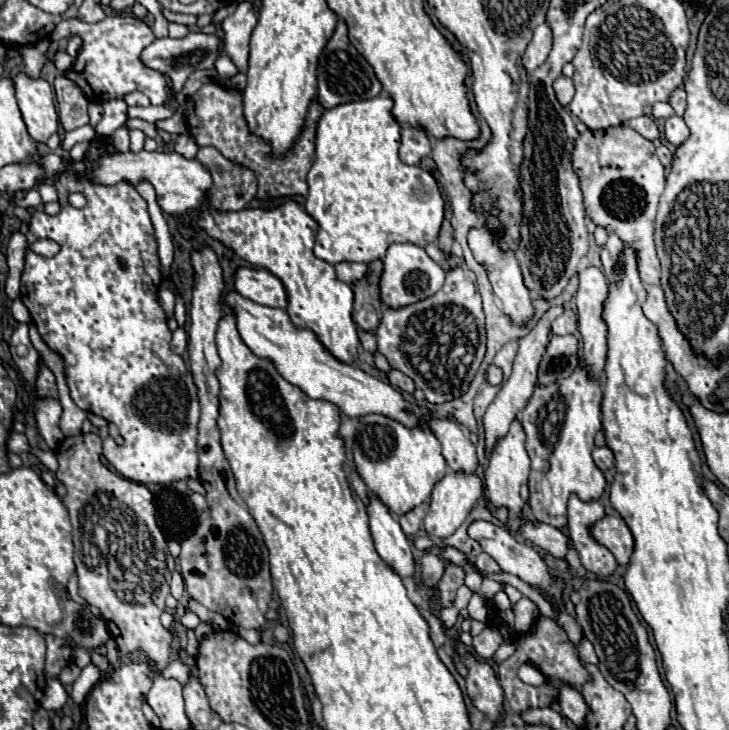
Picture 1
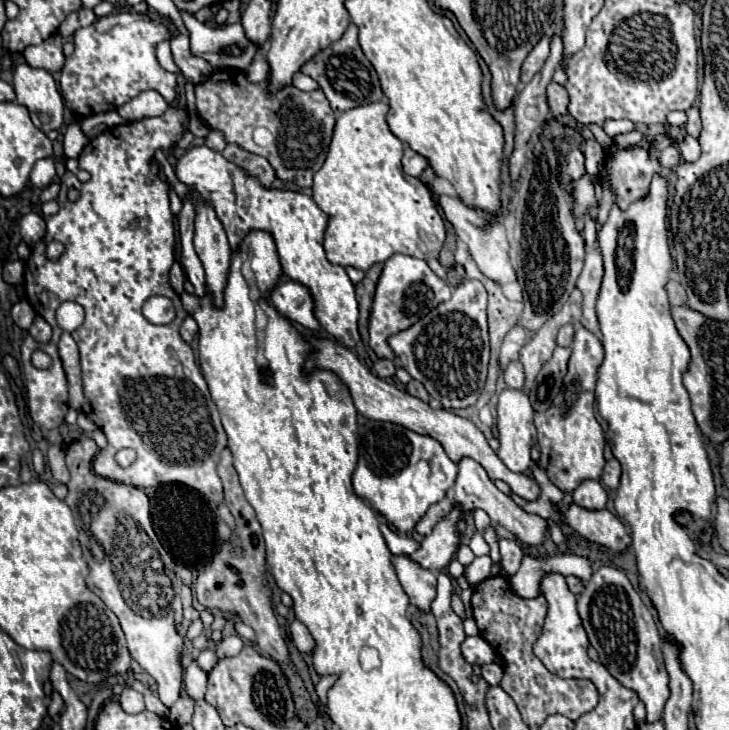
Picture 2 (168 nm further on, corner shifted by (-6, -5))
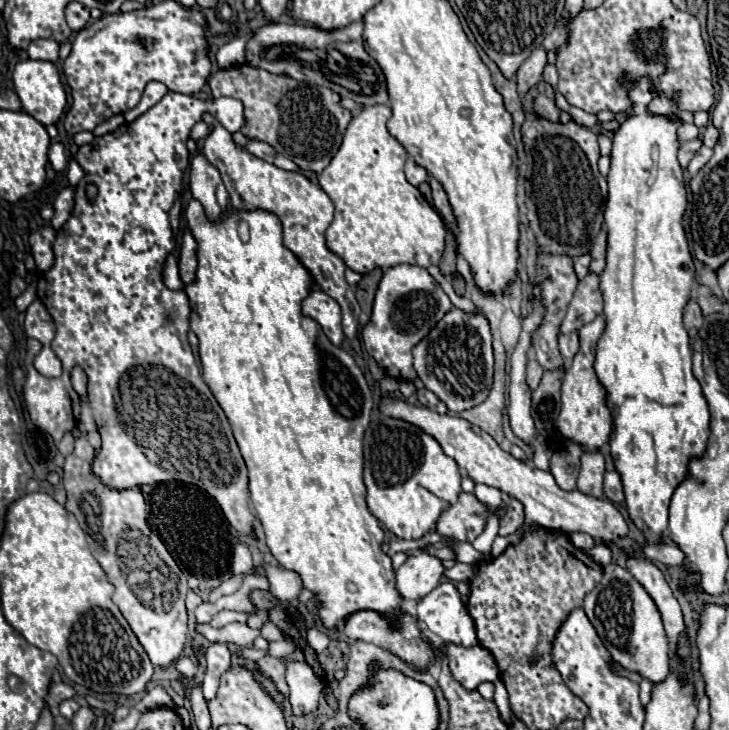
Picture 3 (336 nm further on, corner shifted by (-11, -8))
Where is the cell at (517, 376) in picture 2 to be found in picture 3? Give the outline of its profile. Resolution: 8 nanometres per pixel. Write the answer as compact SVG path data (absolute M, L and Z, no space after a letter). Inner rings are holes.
M532 358L532 360L528 360L528 366L526 366L526 384L528 384L528 388L530 390L536 390L538 388L538 384L540 384L540 378L542 378L542 368L540 368L540 364Z

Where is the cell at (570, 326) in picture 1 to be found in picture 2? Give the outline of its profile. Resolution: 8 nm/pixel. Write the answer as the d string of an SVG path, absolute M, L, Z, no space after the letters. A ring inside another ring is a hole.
M573 325L561 327L561 329L559 329L559 337L557 337L557 345L559 345L559 347L569 347L569 345L573 343L573 333L575 333Z

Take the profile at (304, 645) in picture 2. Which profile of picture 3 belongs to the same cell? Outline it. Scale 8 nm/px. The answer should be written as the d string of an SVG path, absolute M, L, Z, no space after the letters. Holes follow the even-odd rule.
M310 628L306 640L308 640L308 646L310 646L316 654L322 654L322 652L328 648L328 642L330 642L328 634L322 632L322 630L318 630L318 628Z

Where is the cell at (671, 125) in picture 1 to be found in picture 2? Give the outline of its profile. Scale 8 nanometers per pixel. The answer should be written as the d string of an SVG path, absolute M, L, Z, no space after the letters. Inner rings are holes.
M685 135L681 141L679 141L679 151L681 151L681 157L687 161L687 163L693 163L699 159L701 155L701 149L699 149L699 141L693 139L691 135Z

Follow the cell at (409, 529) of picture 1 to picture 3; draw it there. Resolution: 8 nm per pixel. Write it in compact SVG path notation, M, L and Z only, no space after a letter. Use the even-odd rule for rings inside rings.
M460 492L458 502L440 514L436 522L436 532L460 542L474 542L474 538L484 530L486 516L486 506L482 506L474 494Z

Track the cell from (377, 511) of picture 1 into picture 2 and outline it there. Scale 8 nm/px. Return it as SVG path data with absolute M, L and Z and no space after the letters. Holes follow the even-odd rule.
M393 557L393 565L399 577L399 583L403 585L403 591L409 595L411 603L423 611L431 611L431 603L437 595L437 577L433 573L427 573L427 569L419 569L409 557Z

